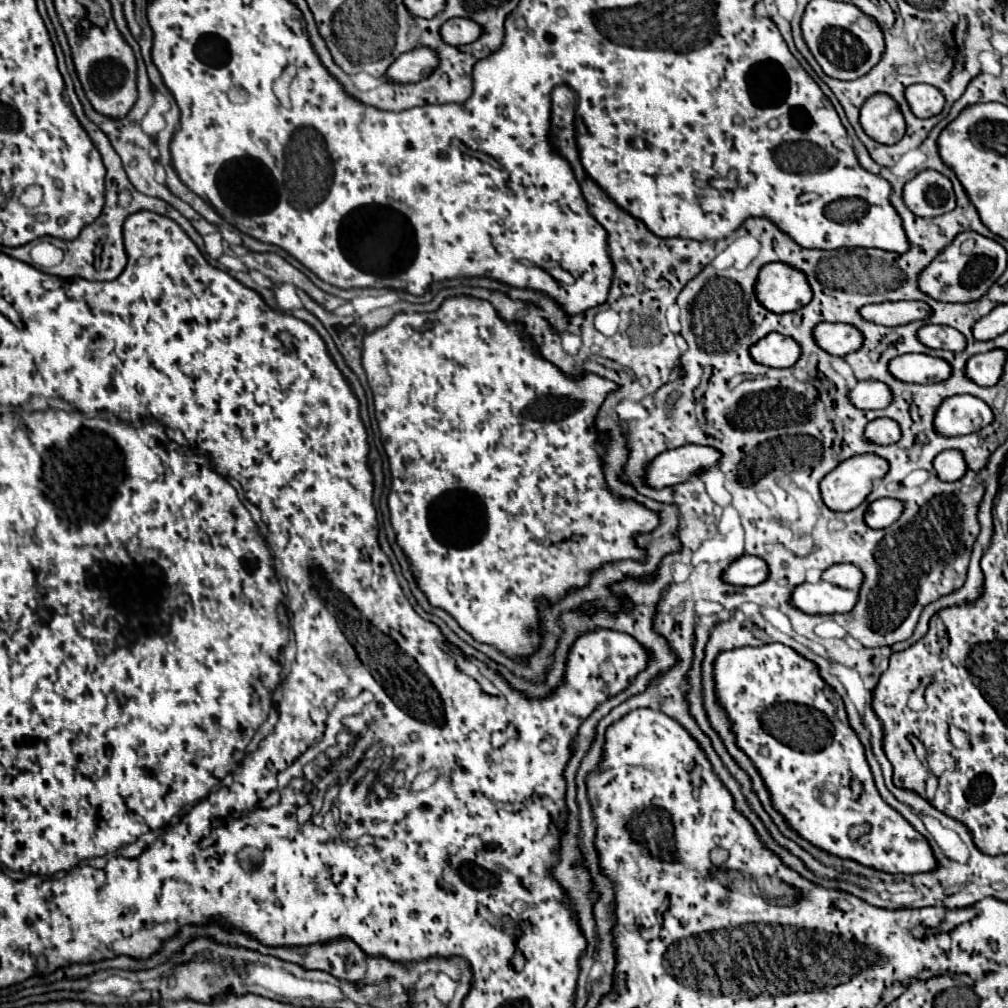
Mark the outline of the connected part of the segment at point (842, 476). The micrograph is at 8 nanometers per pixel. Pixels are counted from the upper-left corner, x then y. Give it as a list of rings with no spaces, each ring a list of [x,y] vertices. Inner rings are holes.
[[[855,455],[829,471],[821,483],[821,499],[831,511],[851,511],[871,493],[873,479],[887,473],[887,461],[875,455]]]

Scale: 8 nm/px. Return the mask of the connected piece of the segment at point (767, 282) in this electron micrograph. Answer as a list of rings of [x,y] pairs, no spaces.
[[[767,263],[755,281],[759,305],[771,313],[789,313],[811,301],[811,287],[797,269],[783,263]]]

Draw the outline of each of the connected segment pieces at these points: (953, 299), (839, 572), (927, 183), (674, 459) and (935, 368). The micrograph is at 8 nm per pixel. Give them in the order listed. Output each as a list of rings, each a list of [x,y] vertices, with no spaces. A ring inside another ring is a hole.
[[[975,231],[959,233],[917,277],[919,291],[943,303],[971,303],[979,301],[989,287],[1003,275],[1007,267],[1007,251],[993,239]]]
[[[831,565],[819,583],[801,583],[791,593],[791,605],[807,615],[847,613],[855,605],[863,573],[855,565]]]
[[[921,171],[903,187],[903,201],[917,217],[933,219],[955,209],[951,181],[937,171]]]
[[[683,445],[671,451],[659,453],[645,469],[645,485],[653,489],[671,487],[687,481],[697,471],[717,465],[719,451],[701,445]]]
[[[899,355],[889,361],[889,373],[905,383],[937,383],[951,375],[947,361],[929,355]]]

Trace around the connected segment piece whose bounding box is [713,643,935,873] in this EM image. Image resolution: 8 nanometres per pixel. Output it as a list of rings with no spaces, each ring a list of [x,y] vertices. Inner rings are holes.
[[[781,643],[761,647],[739,647],[721,651],[713,663],[715,695],[721,709],[731,721],[737,747],[757,767],[773,809],[783,815],[787,825],[817,849],[857,861],[865,867],[883,873],[923,873],[935,869],[935,857],[927,839],[915,831],[901,813],[891,809],[875,789],[871,769],[867,765],[863,745],[849,727],[841,697],[819,677],[815,663],[803,659],[793,649]],[[851,781],[859,781],[859,791],[853,791]],[[867,823],[869,833],[851,839],[849,829]]]

